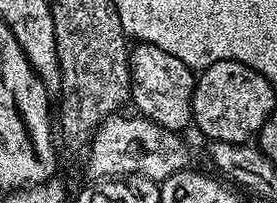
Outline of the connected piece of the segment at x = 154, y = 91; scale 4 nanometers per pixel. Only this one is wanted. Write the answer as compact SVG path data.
M137 43L129 54L129 96L136 112L159 127L181 133L193 125L194 70L183 59L167 55L163 47Z

